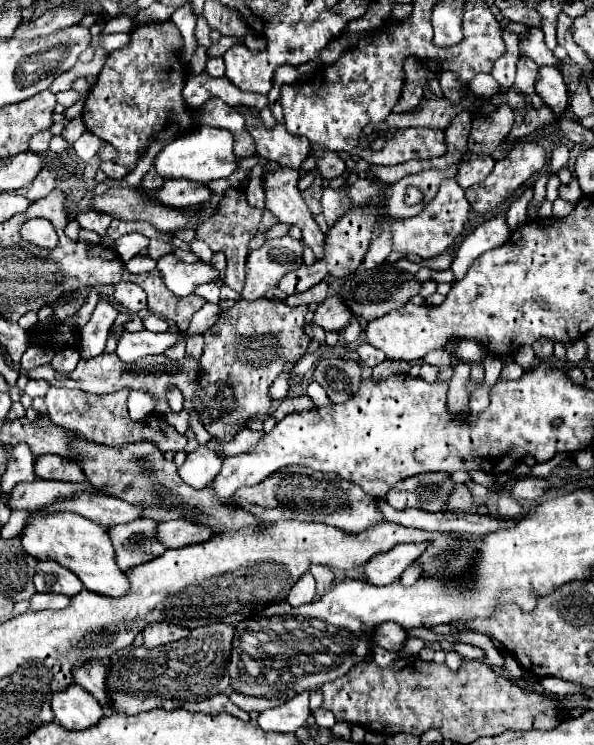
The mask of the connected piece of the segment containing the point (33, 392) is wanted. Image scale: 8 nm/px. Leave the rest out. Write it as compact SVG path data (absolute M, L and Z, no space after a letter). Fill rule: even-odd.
M29 379L27 387L25 387L25 393L29 397L45 397L47 389L49 389L47 381L43 381L43 379Z

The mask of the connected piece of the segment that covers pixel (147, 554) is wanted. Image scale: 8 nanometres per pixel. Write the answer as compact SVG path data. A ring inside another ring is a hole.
M135 519L109 529L109 537L117 551L117 565L123 571L163 555L163 545L155 539L155 527L157 521L153 519Z

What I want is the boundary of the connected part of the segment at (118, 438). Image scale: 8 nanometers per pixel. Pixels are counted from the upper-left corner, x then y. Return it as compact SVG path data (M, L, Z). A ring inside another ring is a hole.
M51 387L45 405L47 405L47 415L51 423L73 431L77 435L83 435L83 439L91 439L93 443L103 443L109 447L121 447L131 441L149 441L157 449L179 449L185 447L187 437L177 433L175 427L171 427L159 413L151 413L141 421L133 421L127 413L127 395L129 391L117 391L115 395L103 395L99 401L89 403L87 393L79 389L59 389Z

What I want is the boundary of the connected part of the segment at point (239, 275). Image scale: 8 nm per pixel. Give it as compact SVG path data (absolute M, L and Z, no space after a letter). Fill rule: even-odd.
M227 189L225 197L223 197L223 203L217 209L217 213L211 215L211 219L207 219L207 223L203 223L203 227L197 227L197 239L199 241L205 241L213 251L223 251L225 253L228 266L223 283L237 293L241 293L243 283L245 283L245 259L247 259L247 253L249 253L247 245L255 237L259 221L261 221L261 211L247 203L245 191Z

